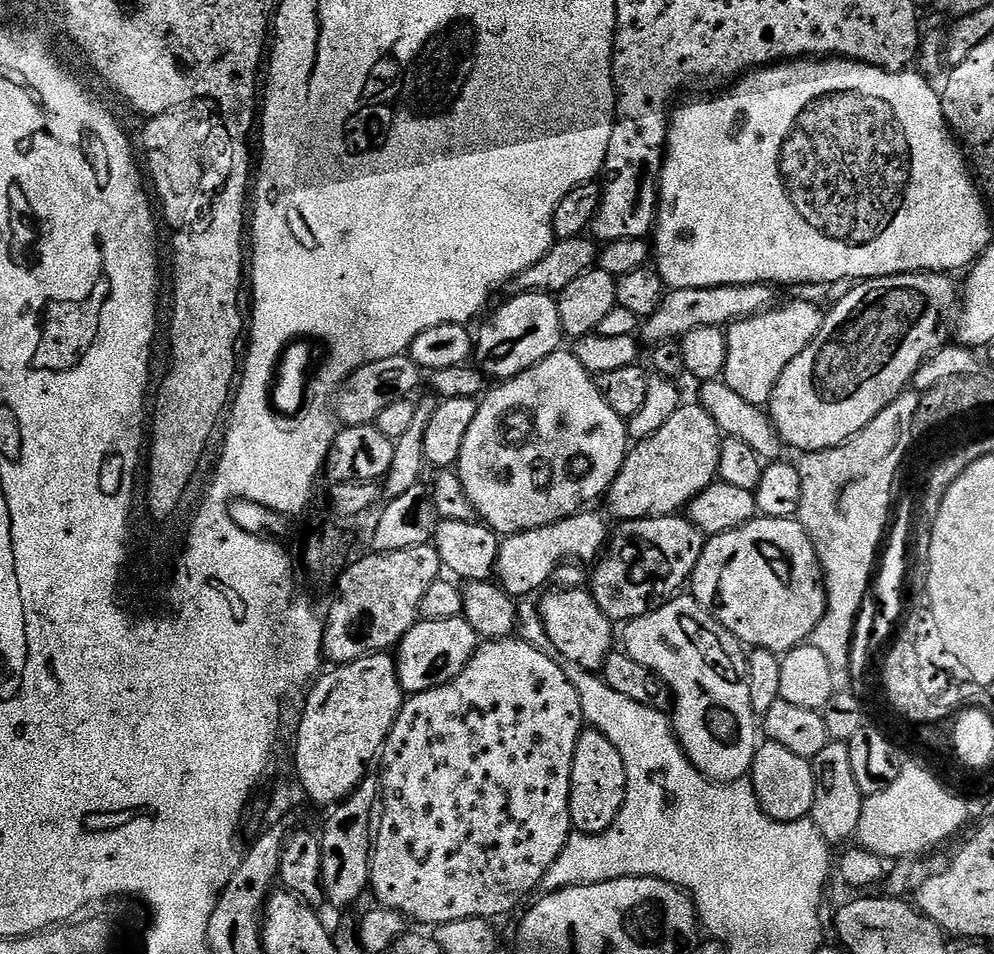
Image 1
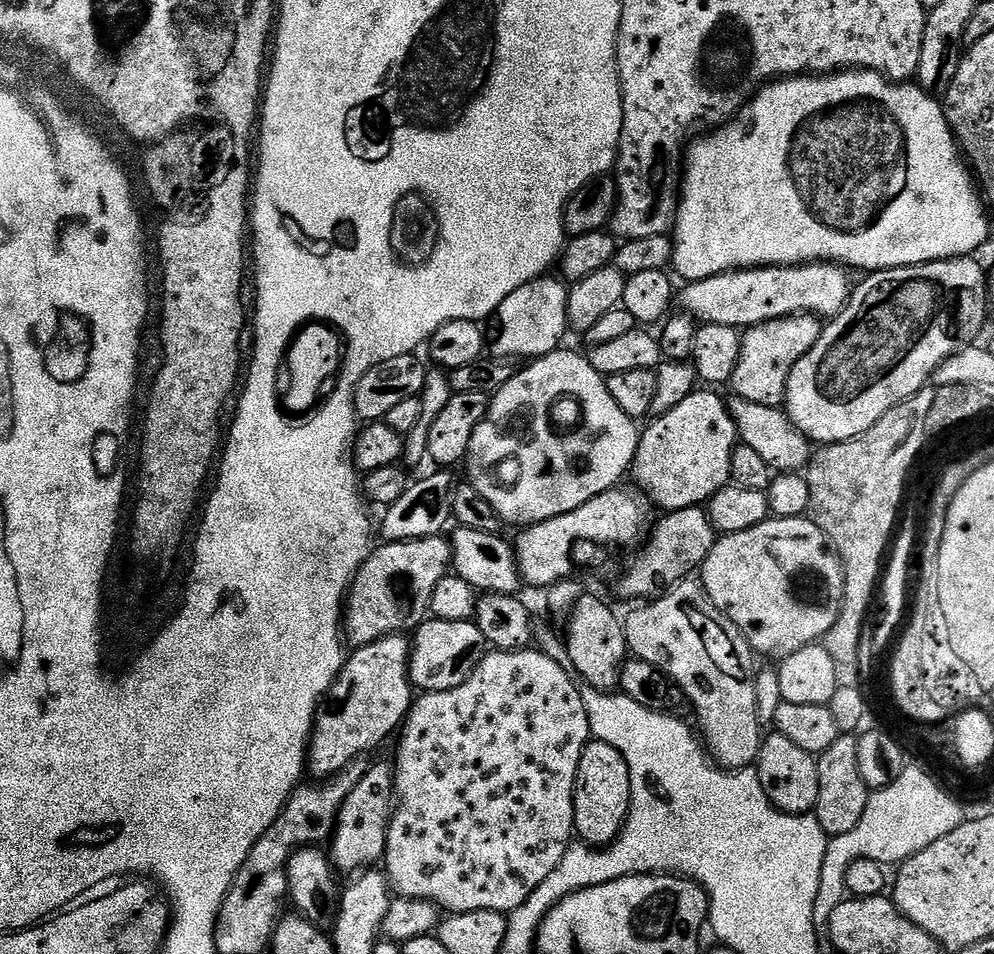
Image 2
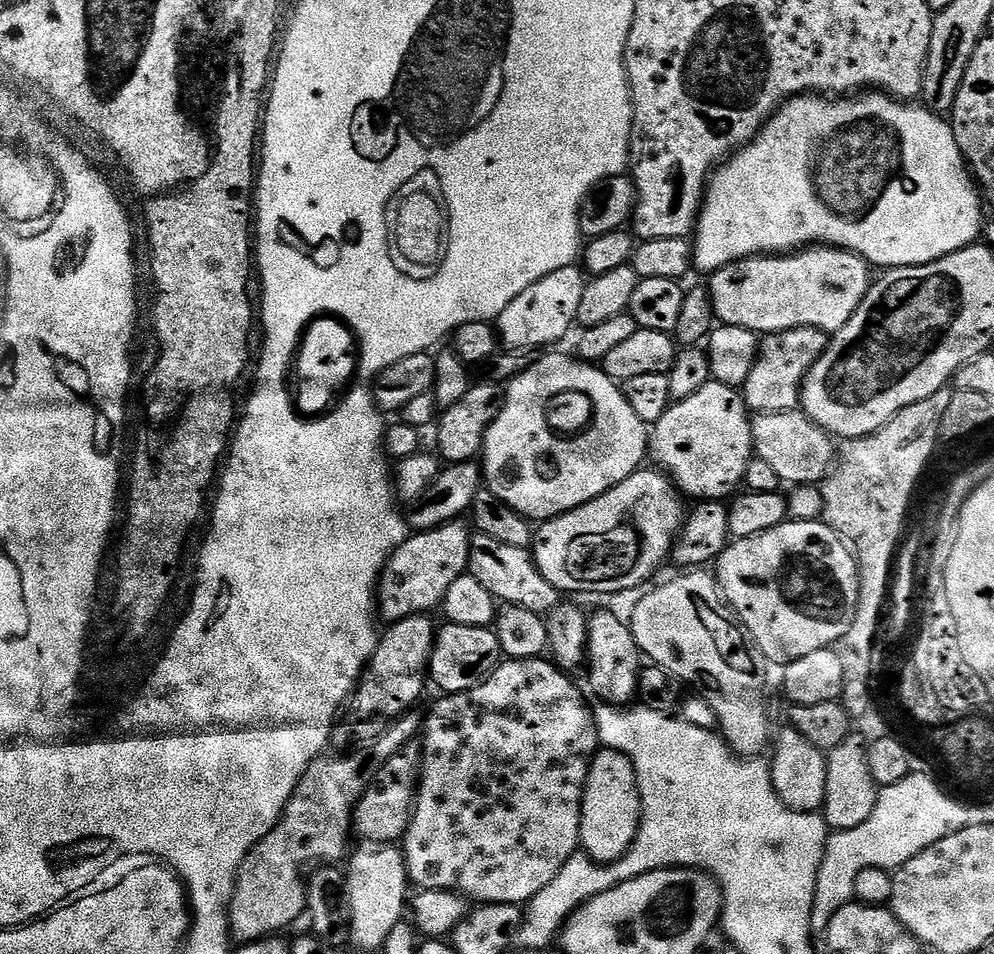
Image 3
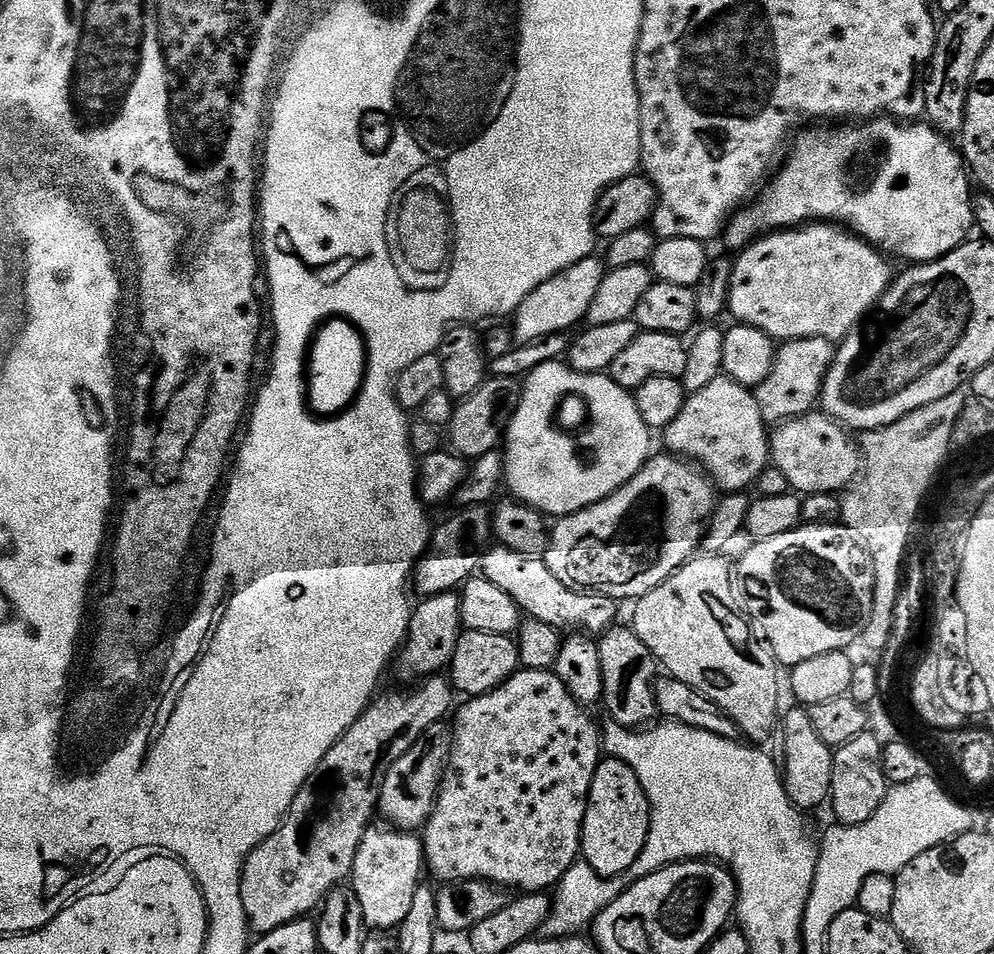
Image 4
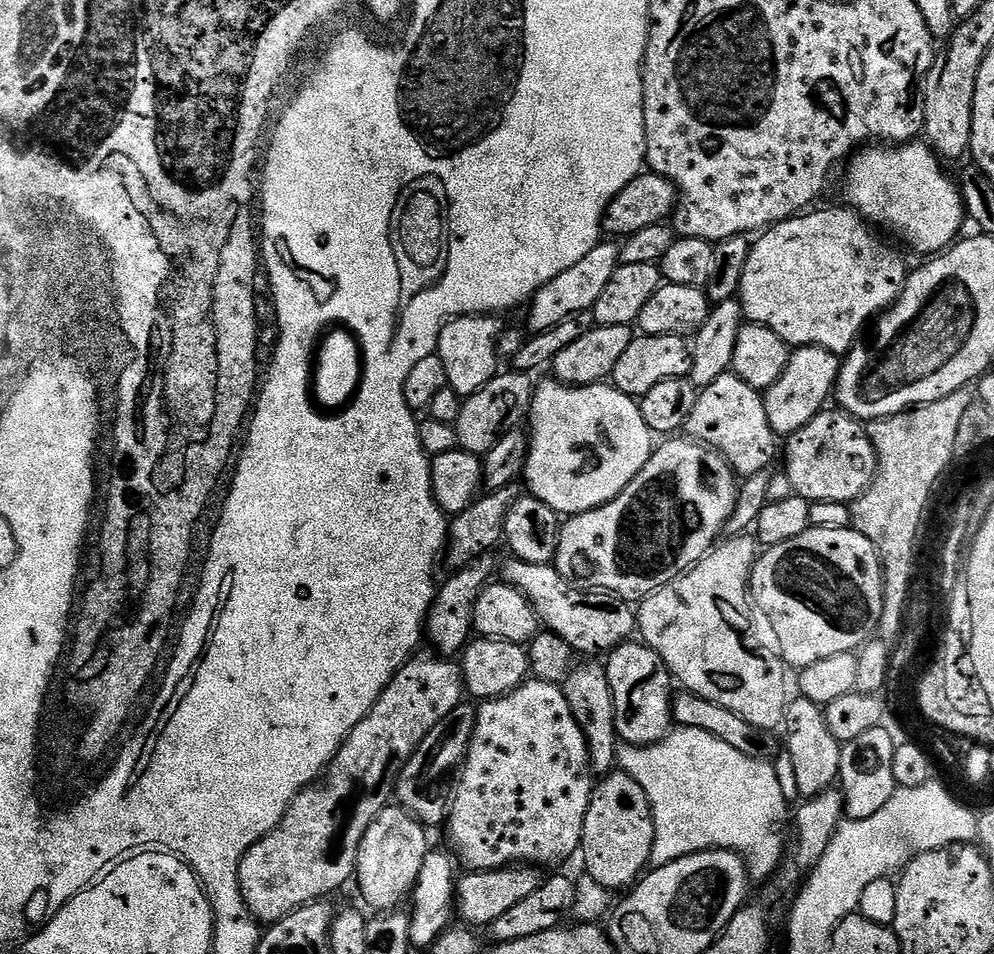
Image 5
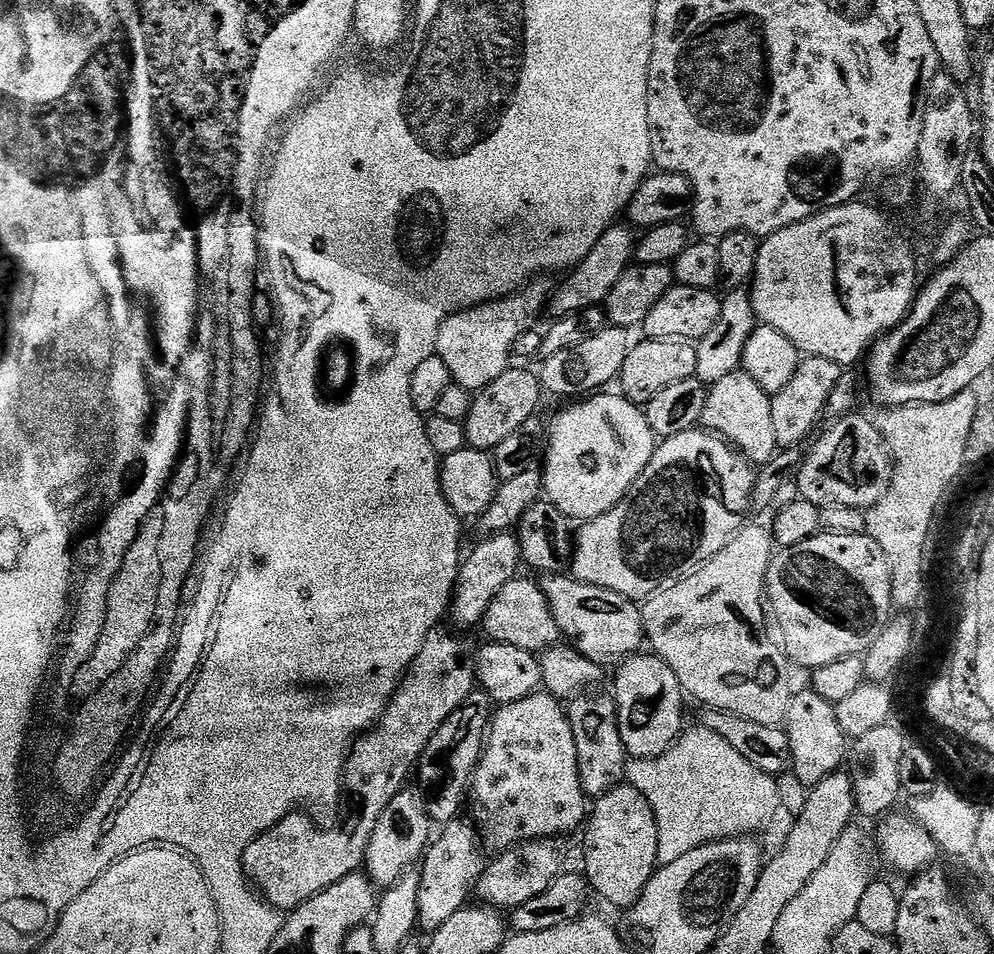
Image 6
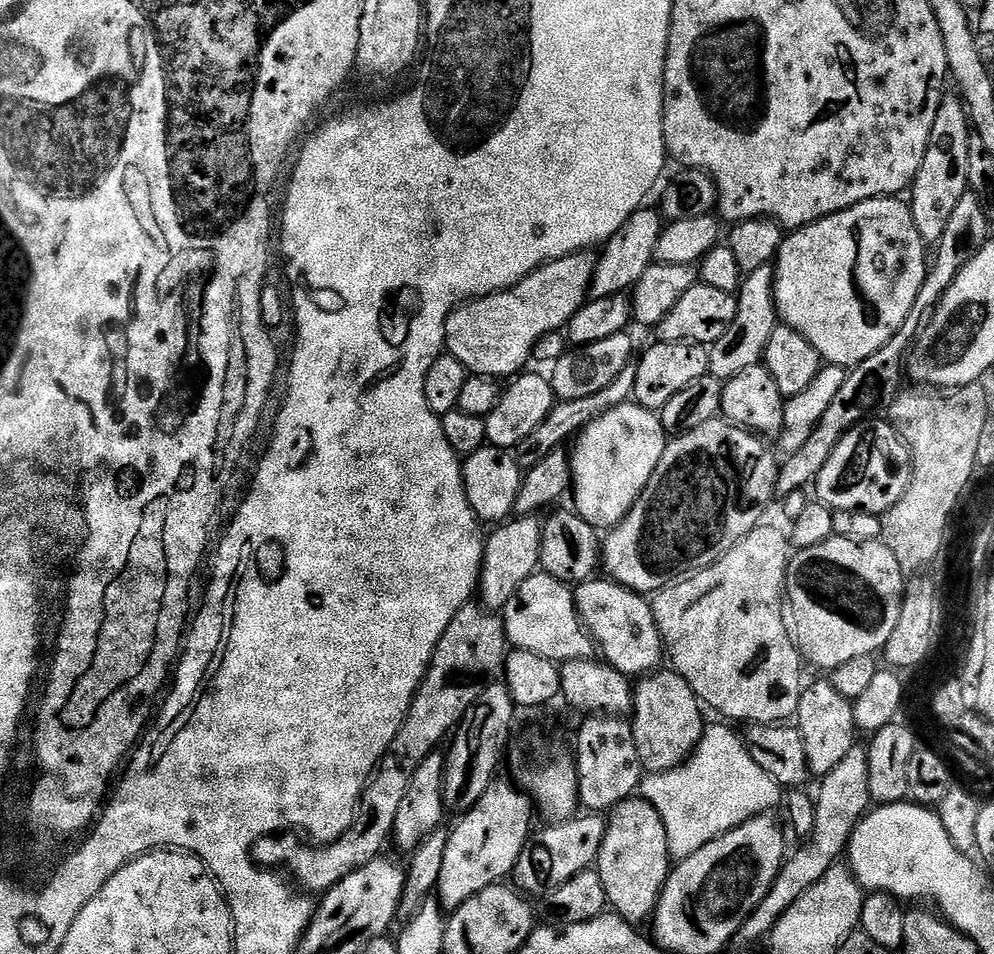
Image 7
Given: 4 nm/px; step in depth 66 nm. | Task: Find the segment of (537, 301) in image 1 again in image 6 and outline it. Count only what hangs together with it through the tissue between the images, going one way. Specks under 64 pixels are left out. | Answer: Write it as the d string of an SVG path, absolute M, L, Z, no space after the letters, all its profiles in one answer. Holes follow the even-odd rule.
M617 222L611 228L607 228L602 238L598 238L594 250L590 250L590 254L586 254L586 258L575 265L571 273L573 276L561 288L559 285L558 291L550 301L550 312L553 312L553 317L585 312L587 308L595 308L607 301L610 290L614 290L618 280L633 263L638 245L638 236L635 236L637 233L631 227L623 228L622 224Z

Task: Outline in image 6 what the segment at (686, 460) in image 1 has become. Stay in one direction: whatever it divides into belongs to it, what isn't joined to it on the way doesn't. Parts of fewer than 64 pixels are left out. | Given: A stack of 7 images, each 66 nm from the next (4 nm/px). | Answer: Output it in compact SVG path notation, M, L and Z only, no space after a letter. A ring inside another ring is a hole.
M738 370L734 374L726 374L722 382L709 387L706 410L702 410L700 424L743 452L753 465L769 464L772 457L777 455L772 397L760 389L758 382L750 378L748 372Z

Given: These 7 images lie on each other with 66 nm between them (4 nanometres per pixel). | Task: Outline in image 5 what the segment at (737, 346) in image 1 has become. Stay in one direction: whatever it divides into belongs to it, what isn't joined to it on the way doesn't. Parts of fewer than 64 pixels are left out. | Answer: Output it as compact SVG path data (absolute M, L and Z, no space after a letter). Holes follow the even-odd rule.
M818 346L796 348L789 355L788 365L782 372L782 378L763 393L766 418L770 418L772 433L776 437L793 436L818 413L825 411L827 404L824 403L833 395L836 379L840 377L841 363L841 357L837 353Z

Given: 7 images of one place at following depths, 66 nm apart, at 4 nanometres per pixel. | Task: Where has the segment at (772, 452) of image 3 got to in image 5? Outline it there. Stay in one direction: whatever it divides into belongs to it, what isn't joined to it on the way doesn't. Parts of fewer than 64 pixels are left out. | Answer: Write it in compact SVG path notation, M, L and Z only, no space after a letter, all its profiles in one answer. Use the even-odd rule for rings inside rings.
M825 410L818 413L802 430L787 437L788 453L784 456L783 467L786 469L792 491L797 496L806 498L810 502L838 502L851 505L860 499L872 486L878 471L876 451L868 437L868 429L855 416L849 416L843 410Z

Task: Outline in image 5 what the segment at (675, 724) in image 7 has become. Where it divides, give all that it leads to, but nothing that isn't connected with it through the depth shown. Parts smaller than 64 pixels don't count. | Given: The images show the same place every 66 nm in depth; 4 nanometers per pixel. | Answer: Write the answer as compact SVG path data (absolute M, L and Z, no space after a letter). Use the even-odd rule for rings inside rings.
M643 642L620 644L607 653L606 667L613 694L616 734L623 743L644 748L656 744L673 731L674 677L653 648Z

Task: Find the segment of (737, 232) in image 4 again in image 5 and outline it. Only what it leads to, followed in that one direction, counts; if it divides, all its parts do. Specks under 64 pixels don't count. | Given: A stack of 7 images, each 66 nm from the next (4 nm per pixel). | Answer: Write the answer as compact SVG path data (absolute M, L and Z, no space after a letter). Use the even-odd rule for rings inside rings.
M924 142L861 147L846 168L847 203L865 221L897 232L910 247L932 252L928 254L943 253L961 235L964 220L966 224L964 197L943 167L940 157Z

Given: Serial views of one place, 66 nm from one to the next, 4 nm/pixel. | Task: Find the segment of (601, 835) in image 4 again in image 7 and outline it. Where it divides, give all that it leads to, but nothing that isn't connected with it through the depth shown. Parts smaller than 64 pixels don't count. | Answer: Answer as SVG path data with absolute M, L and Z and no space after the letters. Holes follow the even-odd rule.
M633 794L607 813L602 846L594 869L601 876L607 907L626 923L640 926L656 911L656 903L668 880L670 857L666 826L662 826L658 810L654 810L643 795Z

